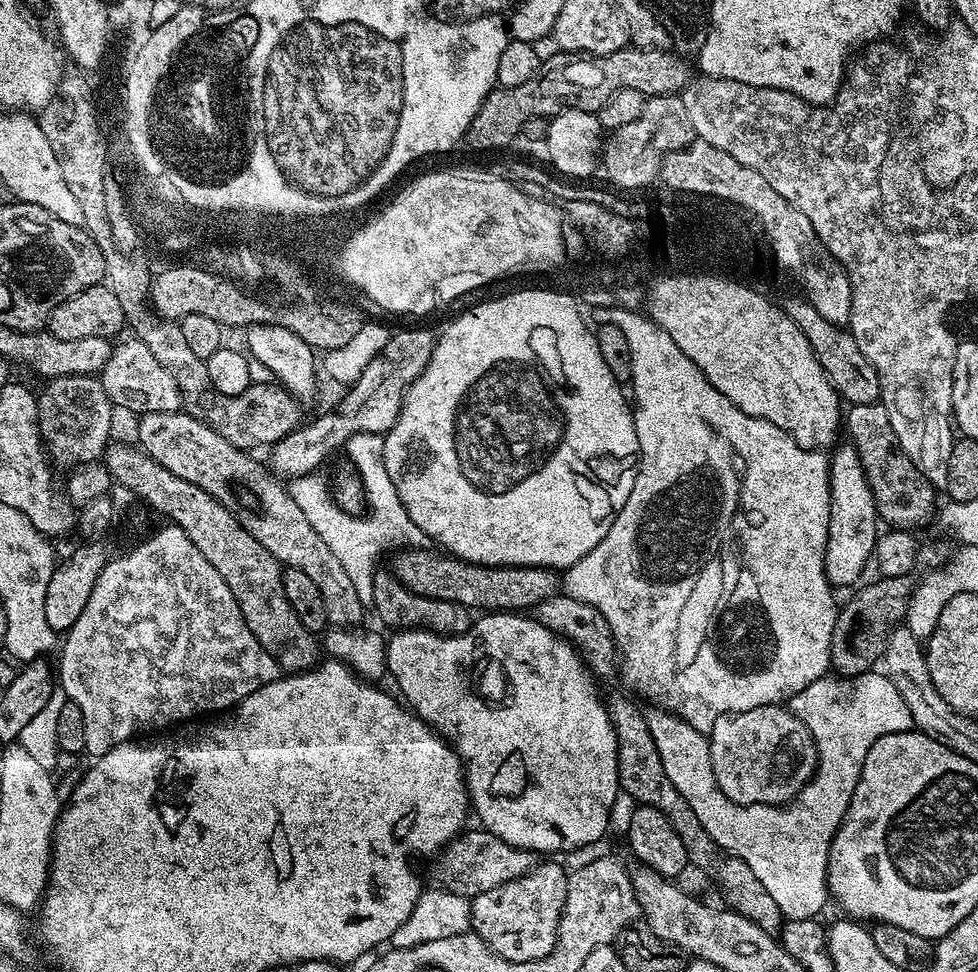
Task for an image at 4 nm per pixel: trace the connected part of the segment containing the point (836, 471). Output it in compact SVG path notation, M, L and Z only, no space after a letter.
M851 442L843 443L837 443L831 449L828 462L830 526L826 538L824 569L828 583L836 590L848 587L851 589L857 583L855 580L863 574L864 567L867 564L869 567L870 561L873 559L878 535L876 503L872 497L870 486L866 482L866 474L860 465L856 447Z

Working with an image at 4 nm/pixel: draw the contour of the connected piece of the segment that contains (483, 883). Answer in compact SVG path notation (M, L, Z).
M465 830L452 843L440 849L434 863L436 865L433 866L432 872L436 875L435 883L439 887L447 892L471 898L522 878L537 867L538 856L537 853L527 852L524 848L512 848L502 842L502 838L489 832Z

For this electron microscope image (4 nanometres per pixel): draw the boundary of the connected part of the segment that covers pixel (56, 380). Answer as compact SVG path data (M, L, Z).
M57 376L47 381L46 388L41 390L37 397L38 422L40 436L43 438L45 451L55 467L73 470L84 463L99 461L108 447L112 430L112 412L114 405L112 400L102 387L100 380L93 376Z

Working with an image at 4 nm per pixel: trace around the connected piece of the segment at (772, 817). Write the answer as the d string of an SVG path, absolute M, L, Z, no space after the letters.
M869 670L852 679L837 678L832 674L823 676L810 682L806 690L792 696L790 711L807 728L808 735L816 746L816 767L807 786L783 806L737 804L716 784L714 766L710 762L708 736L694 730L690 722L673 716L664 708L653 707L651 711L652 713L647 713L646 719L650 734L654 738L654 746L662 760L662 770L666 770L666 778L670 778L678 794L682 794L690 810L694 810L706 834L714 838L714 842L721 850L737 856L742 862L746 862L746 866L750 866L754 878L758 878L758 882L766 886L766 891L770 893L770 898L774 898L785 921L811 920L819 917L821 915L819 912L830 904L828 895L830 846L850 806L850 798L854 798L854 786L858 786L858 778L862 774L866 754L870 754L870 746L874 746L874 742L878 742L878 738L886 734L913 731L910 706L906 706L902 694L898 694L898 686L894 686L894 682L890 682L890 678L883 671Z

